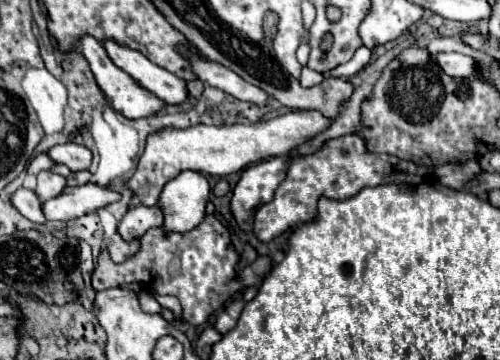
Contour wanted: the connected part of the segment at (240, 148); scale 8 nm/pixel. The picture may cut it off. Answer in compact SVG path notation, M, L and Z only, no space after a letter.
M290 111L252 125L194 125L188 129L162 129L148 137L146 153L140 157L136 173L128 181L128 187L134 191L142 205L152 207L158 203L162 187L186 169L226 177L270 157L288 157L292 149L326 131L330 123L332 119L324 117L320 111Z

